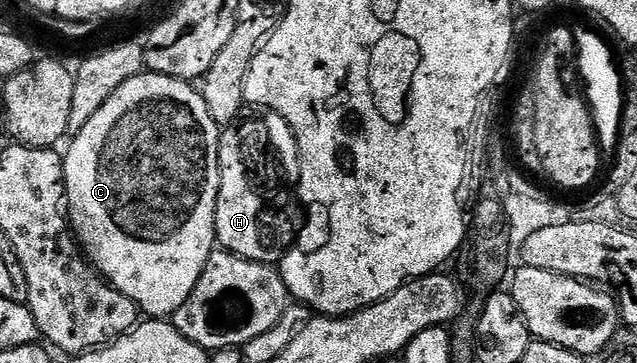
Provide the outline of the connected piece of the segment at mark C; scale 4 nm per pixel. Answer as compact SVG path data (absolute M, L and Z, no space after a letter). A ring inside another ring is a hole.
M144 70L138 76L129 78L111 96L105 104L89 120L80 132L74 133L75 141L71 149L63 156L63 181L67 187L67 207L65 209L72 233L88 261L96 272L121 294L125 294L139 307L140 313L151 318L171 318L181 306L195 293L199 279L203 277L205 266L211 253L216 251L215 211L217 210L217 194L221 174L219 173L219 133L220 125L209 114L209 106L205 106L202 91L194 83L178 80L172 76L162 76L150 70Z

